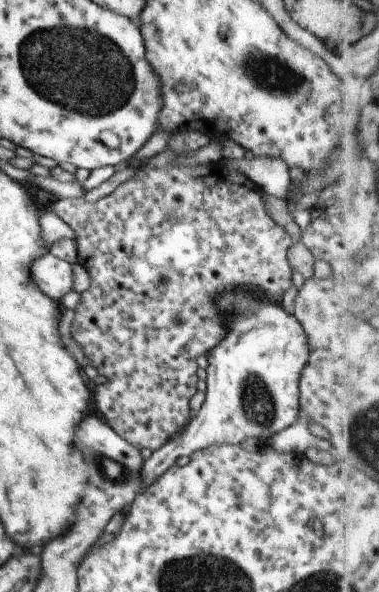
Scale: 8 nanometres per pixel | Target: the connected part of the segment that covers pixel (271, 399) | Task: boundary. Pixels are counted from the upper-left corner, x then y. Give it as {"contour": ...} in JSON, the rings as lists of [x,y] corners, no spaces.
{"contour":[[[238,289],[234,293],[224,293],[222,297],[218,297],[218,307],[222,313],[226,313],[228,333],[206,355],[208,366],[205,400],[194,418],[178,435],[166,442],[160,449],[153,450],[152,455],[144,460],[140,475],[142,475],[142,485],[145,488],[150,487],[156,479],[160,479],[164,470],[170,469],[176,463],[176,459],[182,455],[190,457],[194,451],[200,451],[214,443],[236,445],[242,444],[242,441],[246,439],[256,439],[264,445],[273,435],[296,423],[301,417],[299,381],[302,369],[309,362],[310,345],[296,317],[283,309],[280,301],[274,303],[273,300],[266,299],[266,295],[254,295],[244,289],[242,291]]]}

